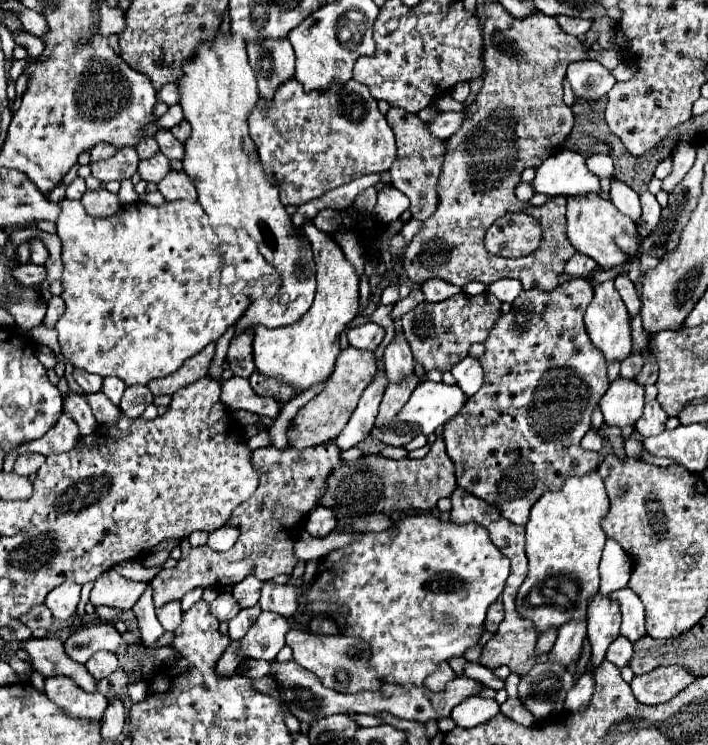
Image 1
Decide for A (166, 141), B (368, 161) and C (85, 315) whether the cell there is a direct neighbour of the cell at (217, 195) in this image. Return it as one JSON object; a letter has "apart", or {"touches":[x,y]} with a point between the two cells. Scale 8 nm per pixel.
{"A":{"touches":[183,151]},"B":{"touches":[275,180]},"C":{"touches":[258,250]}}

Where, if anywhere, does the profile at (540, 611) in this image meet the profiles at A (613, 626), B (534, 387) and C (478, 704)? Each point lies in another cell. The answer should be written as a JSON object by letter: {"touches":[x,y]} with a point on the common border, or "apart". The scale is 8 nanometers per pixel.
{"A":{"touches":[588,603]},"B":{"touches":[556,490]},"C":"apart"}

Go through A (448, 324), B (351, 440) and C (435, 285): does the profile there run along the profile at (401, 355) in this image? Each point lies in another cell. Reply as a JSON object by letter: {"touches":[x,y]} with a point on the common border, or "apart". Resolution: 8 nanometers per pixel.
{"A":{"touches":[408,344]},"B":{"touches":[387,376]},"C":"apart"}

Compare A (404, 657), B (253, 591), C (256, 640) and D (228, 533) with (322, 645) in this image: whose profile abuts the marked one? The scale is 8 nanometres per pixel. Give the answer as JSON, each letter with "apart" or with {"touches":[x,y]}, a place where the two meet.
{"A":{"touches":[370,651]},"B":"apart","C":{"touches":[286,635]},"D":"apart"}

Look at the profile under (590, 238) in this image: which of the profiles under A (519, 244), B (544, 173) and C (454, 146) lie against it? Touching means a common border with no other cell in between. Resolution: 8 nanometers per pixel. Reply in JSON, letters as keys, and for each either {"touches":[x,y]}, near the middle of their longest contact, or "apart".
{"A":"apart","B":{"touches":[583,194]},"C":{"touches":[566,227]}}

